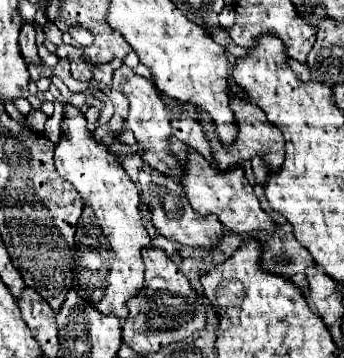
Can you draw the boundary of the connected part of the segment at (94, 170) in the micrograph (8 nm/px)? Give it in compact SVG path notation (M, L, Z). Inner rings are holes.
M67 104L65 110L69 112L69 132L63 134L55 146L55 168L59 176L69 180L85 200L75 232L77 262L73 286L101 314L125 318L129 312L125 302L133 292L137 292L137 288L141 288L143 280L145 266L141 260L141 248L151 244L147 228L141 222L139 190L125 174L119 158L87 130L85 114L71 104Z

